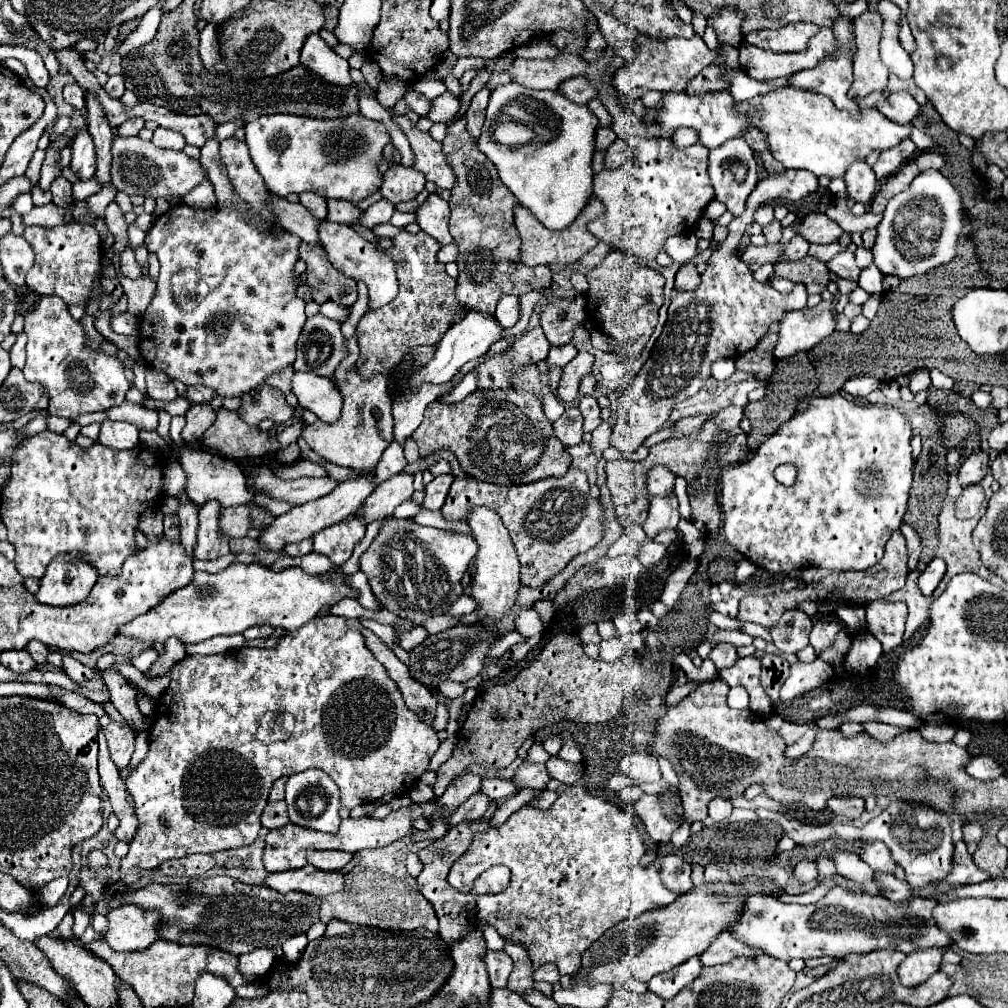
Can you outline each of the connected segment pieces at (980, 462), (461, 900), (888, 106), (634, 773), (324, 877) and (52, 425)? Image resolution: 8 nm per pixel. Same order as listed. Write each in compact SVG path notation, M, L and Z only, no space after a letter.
M977 452L977 454L971 454L961 470L959 470L959 484L965 488L965 486L971 486L971 484L977 484L985 478L985 474L989 472L989 456L985 452Z
M477 820L477 822L461 822L447 834L438 840L435 840L425 850L419 852L421 862L425 864L423 872L419 874L417 882L419 882L419 892L431 902L431 906L435 908L435 914L439 918L439 936L447 942L447 944L455 944L459 942L459 938L465 938L467 934L471 934L477 928L477 916L475 916L475 894L463 894L459 890L455 890L449 882L447 882L447 874L453 866L453 862L457 860L467 850L467 846L473 840L475 832L485 832L487 830L487 820Z
M891 92L887 94L887 100L875 104L875 108L897 124L911 124L911 120L919 114L919 104L907 92Z
M629 754L617 770L629 778L639 778L645 782L657 782L661 778L657 758L651 754Z
M303 866L299 870L287 870L287 872L275 872L267 874L265 886L277 890L277 892L289 892L299 890L305 894L315 896L327 896L343 890L345 886L345 874L341 872L323 872L315 866Z
M49 416L49 418L47 418L47 428L49 428L51 432L55 432L55 434L63 434L69 424L71 424L71 422L69 422L67 418L59 418L59 416Z

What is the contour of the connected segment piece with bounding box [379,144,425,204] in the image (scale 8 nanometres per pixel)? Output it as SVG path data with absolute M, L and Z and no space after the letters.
M387 144L383 148L383 156L391 162L389 170L383 174L383 186L379 188L381 196L391 204L409 202L413 200L425 186L423 174L415 172L413 168L405 168L393 160L393 146Z

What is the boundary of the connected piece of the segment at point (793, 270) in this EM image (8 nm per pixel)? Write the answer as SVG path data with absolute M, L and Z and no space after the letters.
M807 256L799 262L779 262L769 278L769 282L773 278L789 278L791 282L803 284L807 288L809 294L821 294L827 288L829 282L829 270L823 262Z

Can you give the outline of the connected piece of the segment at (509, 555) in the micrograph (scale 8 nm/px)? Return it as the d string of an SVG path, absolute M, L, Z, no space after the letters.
M477 506L469 514L467 522L473 530L473 538L479 544L477 560L475 560L475 576L471 580L471 596L477 602L477 608L483 610L483 618L479 622L483 624L493 624L503 620L507 612L511 612L517 590L519 590L519 562L517 562L517 552L513 548L513 542L509 538L509 532L505 530L501 518L497 514L491 514L489 508Z

